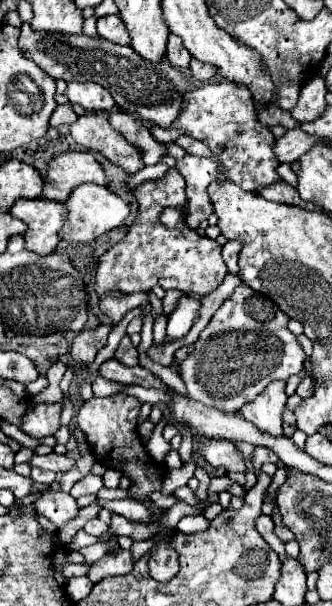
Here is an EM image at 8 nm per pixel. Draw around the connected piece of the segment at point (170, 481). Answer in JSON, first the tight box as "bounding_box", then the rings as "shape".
{"bounding_box":[162,444,198,496],"shape":[[[195,444],[191,456],[191,462],[184,464],[180,470],[168,470],[168,474],[166,474],[166,478],[164,478],[162,494],[166,494],[166,496],[174,494],[174,490],[176,490],[176,488],[180,488],[180,486],[186,486],[188,478],[192,478],[192,476],[194,476],[194,470],[196,470],[195,451],[197,447],[198,446]]]}

